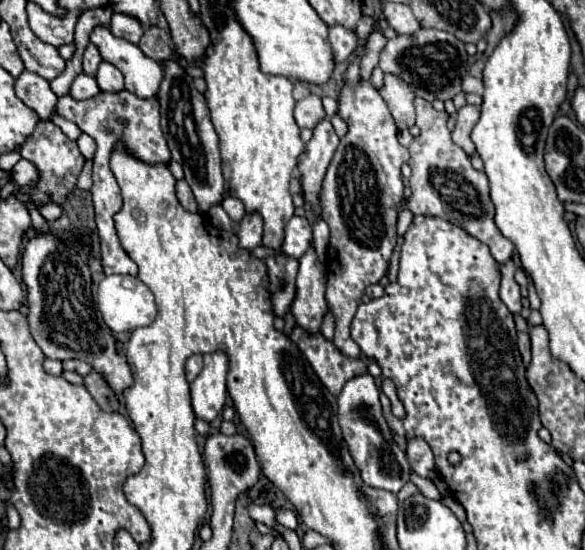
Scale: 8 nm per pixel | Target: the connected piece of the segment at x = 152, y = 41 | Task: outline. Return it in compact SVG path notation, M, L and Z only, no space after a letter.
M150 26L140 38L138 46L142 46L142 52L148 58L154 58L156 62L164 62L172 56L172 42L162 26Z

